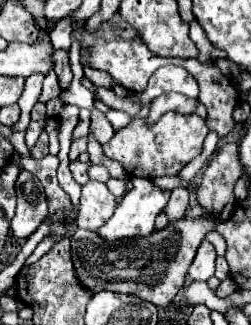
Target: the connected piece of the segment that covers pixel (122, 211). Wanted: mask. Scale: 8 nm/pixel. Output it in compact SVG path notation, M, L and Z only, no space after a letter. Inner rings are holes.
M132 178L132 188L124 194L114 216L98 230L98 234L108 242L150 234L156 216L164 210L168 198L170 190L156 186L154 180Z

